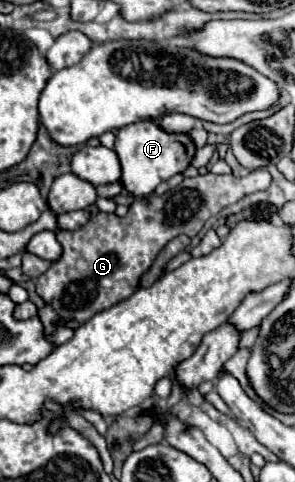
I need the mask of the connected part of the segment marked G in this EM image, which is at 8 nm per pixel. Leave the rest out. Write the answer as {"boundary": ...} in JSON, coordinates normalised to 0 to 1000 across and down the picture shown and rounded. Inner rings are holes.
{"boundary":[[[858,353],[831,369],[803,369],[790,361],[736,365],[736,361],[702,357],[695,365],[627,369],[607,386],[566,394],[546,411],[498,407],[485,415],[458,415],[424,452],[403,452],[390,444],[329,440],[322,448],[302,452],[302,465],[275,469],[268,477],[247,477],[247,481],[207,477],[207,481],[193,481],[193,502],[207,506],[214,527],[200,531],[193,544],[180,544],[180,552],[153,568],[139,568],[125,577],[125,610],[214,664],[227,664],[227,668],[295,668],[329,647],[349,647],[356,639],[376,639],[383,631],[403,631],[410,622],[431,622],[471,598],[478,568],[519,548],[539,519],[580,494],[593,494],[607,485],[634,485],[641,494],[661,490],[715,448],[742,444],[763,427],[797,423],[803,415],[817,415],[837,402],[864,402],[878,394],[898,394],[912,386],[912,373],[919,373],[919,365],[898,353]]]}

